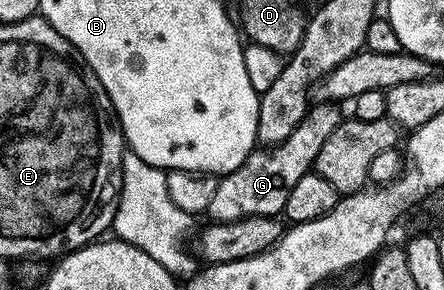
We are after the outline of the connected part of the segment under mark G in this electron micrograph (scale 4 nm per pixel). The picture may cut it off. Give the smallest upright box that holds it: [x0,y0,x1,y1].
[206,103,342,224]

